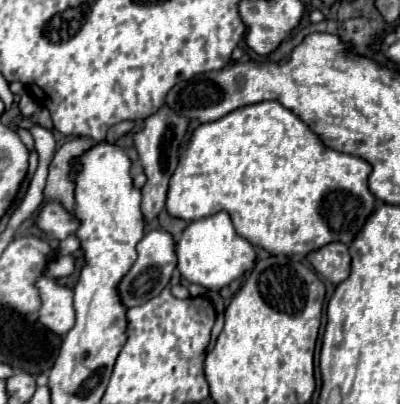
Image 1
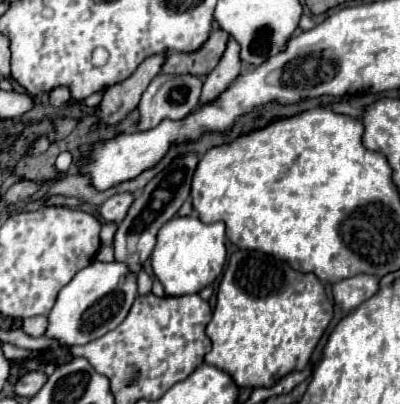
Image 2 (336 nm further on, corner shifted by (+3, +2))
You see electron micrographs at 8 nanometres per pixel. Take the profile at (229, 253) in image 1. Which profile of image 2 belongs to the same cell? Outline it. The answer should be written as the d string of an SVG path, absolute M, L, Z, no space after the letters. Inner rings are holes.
M173 217L167 221L157 235L157 245L151 253L151 265L157 279L163 283L167 295L189 295L199 293L211 285L225 267L225 223L201 223L199 217Z

